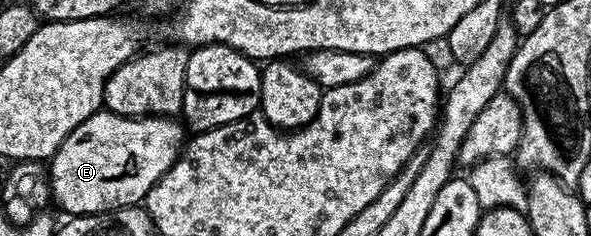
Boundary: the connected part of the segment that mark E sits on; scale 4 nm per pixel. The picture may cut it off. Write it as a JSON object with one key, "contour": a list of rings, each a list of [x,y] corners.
{"contour":[[[105,109],[88,117],[60,145],[54,158],[49,160],[50,194],[53,202],[58,202],[67,212],[67,216],[98,215],[102,211],[115,211],[121,207],[141,204],[146,194],[153,189],[156,181],[168,173],[168,169],[177,161],[183,146],[184,127],[174,117],[131,117],[117,115]]]}

